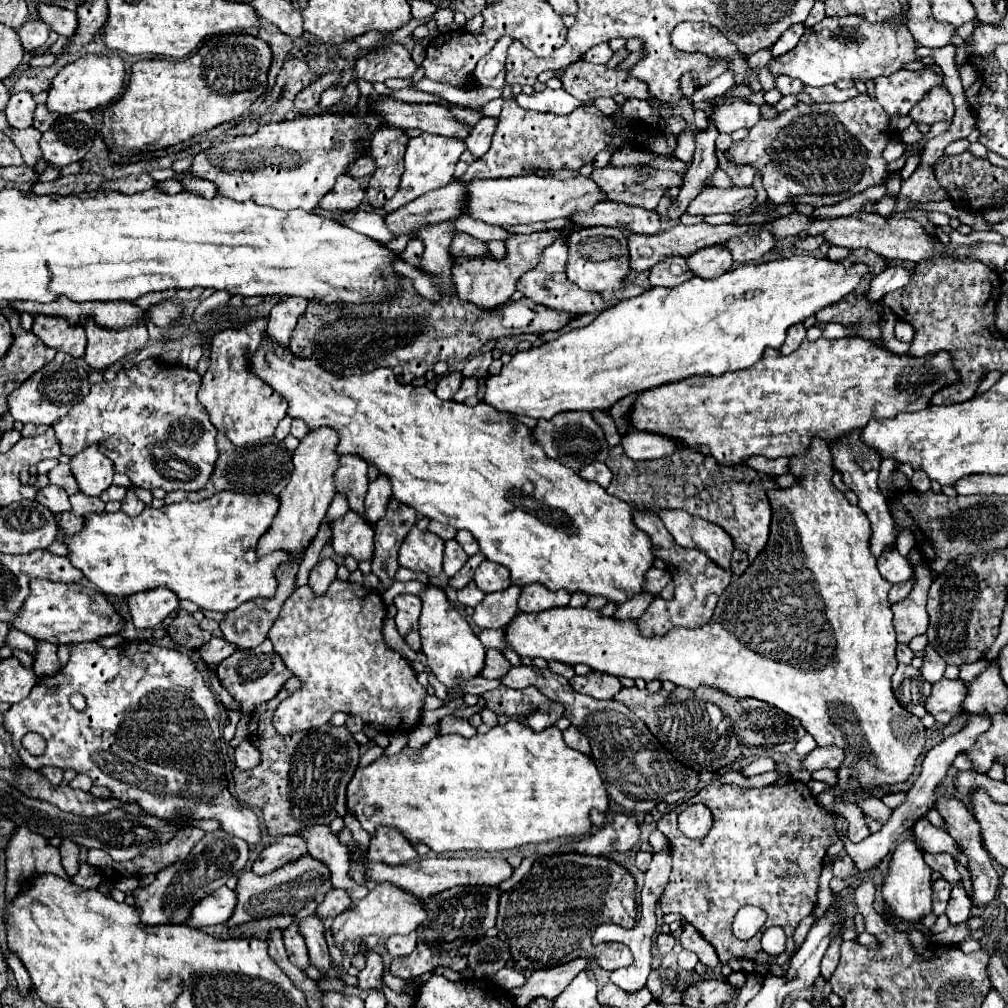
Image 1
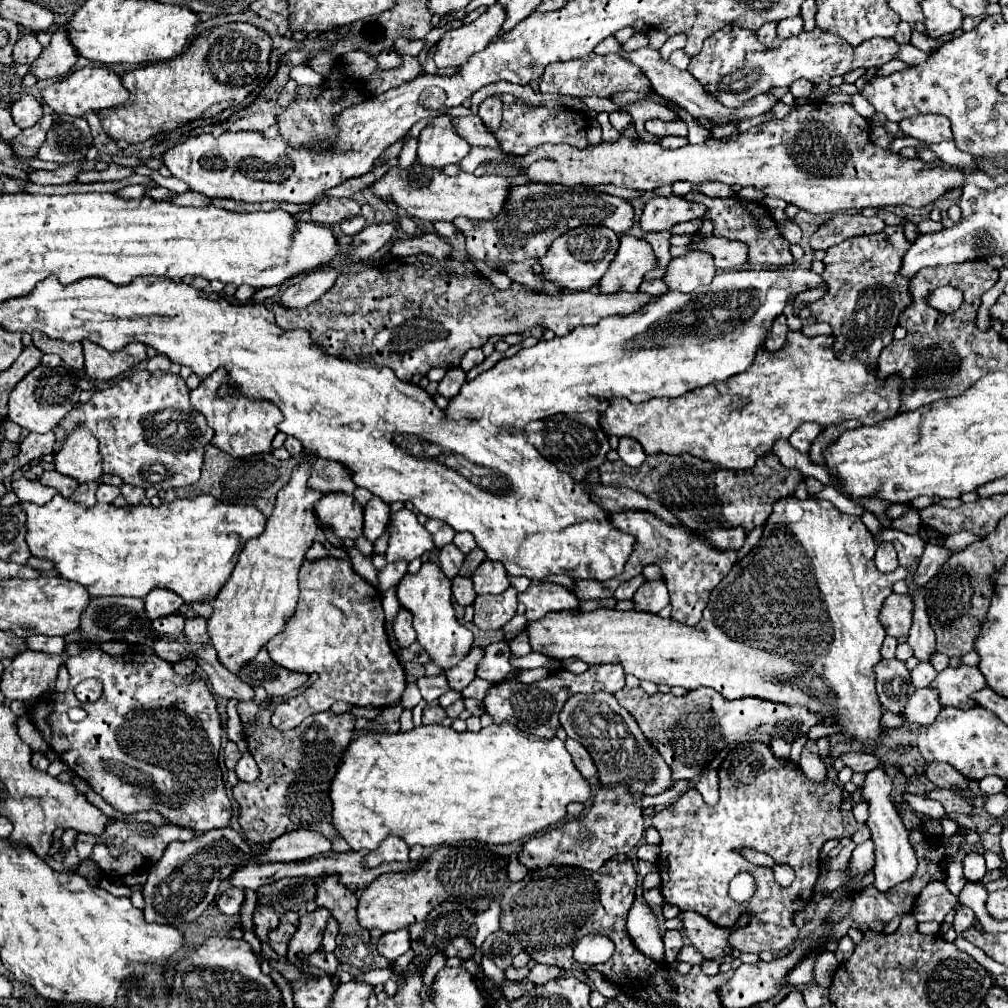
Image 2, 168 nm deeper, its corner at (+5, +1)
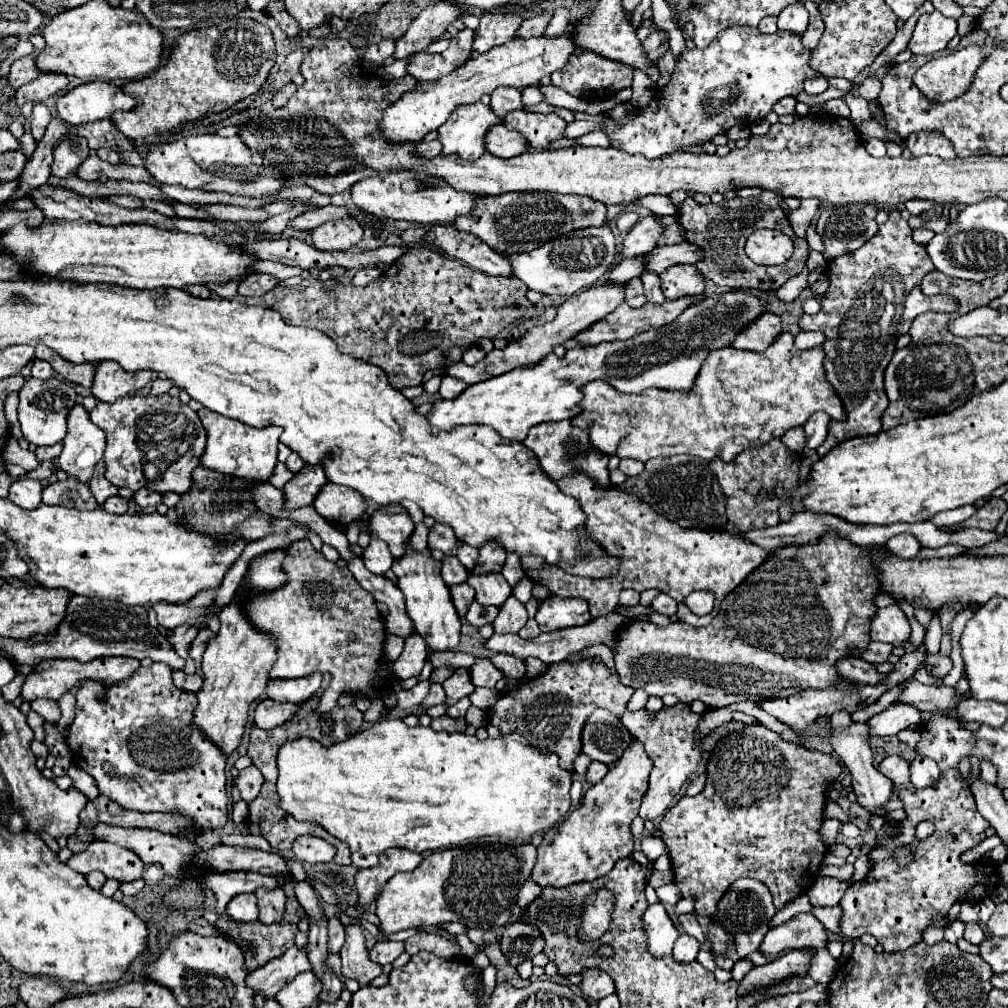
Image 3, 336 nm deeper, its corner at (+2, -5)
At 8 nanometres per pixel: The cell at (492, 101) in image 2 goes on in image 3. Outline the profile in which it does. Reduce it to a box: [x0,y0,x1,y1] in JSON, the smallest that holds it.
[490,88,522,120]

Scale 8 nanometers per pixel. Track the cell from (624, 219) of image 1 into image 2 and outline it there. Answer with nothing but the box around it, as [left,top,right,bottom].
[455,184,633,266]

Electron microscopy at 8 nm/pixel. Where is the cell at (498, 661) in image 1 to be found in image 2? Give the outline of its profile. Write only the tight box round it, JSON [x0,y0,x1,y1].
[445,646,483,692]

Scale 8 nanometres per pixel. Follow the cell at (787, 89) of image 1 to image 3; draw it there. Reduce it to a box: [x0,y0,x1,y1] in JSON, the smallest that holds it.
[804,76,828,96]

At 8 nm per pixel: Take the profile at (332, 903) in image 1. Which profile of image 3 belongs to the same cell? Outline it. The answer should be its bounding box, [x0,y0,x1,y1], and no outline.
[248,944,312,998]

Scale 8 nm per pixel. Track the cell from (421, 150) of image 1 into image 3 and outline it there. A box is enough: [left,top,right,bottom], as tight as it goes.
[438,102,502,160]

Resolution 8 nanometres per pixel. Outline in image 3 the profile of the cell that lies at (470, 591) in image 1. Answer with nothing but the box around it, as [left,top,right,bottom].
[450,582,474,616]

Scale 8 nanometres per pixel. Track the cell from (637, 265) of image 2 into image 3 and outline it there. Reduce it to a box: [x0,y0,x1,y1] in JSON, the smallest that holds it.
[446,282,626,384]

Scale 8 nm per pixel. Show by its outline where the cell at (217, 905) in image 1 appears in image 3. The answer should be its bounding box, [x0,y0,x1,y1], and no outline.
[226,894,258,922]

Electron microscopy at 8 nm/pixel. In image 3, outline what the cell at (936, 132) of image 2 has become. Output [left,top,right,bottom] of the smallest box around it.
[906,132,956,158]

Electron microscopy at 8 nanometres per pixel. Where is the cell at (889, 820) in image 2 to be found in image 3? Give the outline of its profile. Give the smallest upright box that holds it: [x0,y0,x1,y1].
[832,724,894,816]

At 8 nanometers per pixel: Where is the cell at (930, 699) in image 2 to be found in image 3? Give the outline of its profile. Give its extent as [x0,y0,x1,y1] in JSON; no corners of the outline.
[868,704,922,736]

